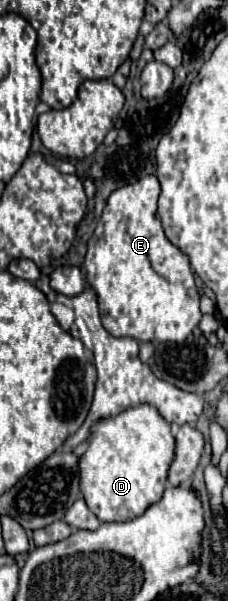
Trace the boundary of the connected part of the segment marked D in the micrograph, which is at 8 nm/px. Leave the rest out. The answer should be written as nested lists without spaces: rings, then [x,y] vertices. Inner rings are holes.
[[[150,404],[128,408],[92,426],[88,448],[80,456],[80,490],[100,522],[126,522],[162,498],[172,460],[174,436],[160,412]]]

